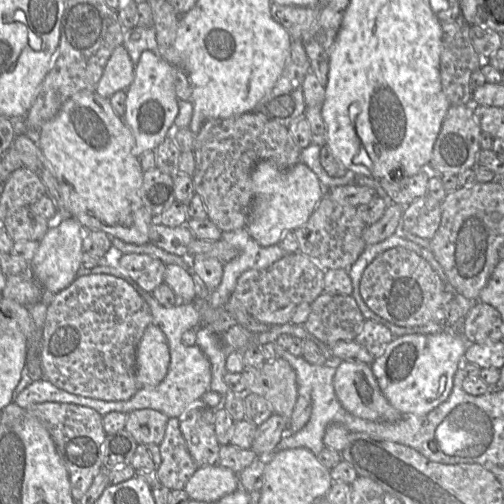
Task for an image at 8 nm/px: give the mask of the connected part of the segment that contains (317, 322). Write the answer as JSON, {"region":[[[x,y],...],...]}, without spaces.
{"region":[[[322,293],[311,304],[304,327],[329,346],[338,341],[355,340],[365,320],[352,295]]]}

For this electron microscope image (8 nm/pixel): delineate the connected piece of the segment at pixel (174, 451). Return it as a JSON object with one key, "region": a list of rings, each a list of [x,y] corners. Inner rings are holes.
{"region":[[[169,418],[159,450],[161,464],[156,471],[159,482],[169,490],[184,489],[198,466],[189,453],[178,418]]]}

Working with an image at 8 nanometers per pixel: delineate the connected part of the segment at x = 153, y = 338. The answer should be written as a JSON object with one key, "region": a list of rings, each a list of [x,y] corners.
{"region":[[[152,323],[144,331],[137,346],[136,378],[139,387],[159,385],[167,375],[170,351],[165,334]]]}

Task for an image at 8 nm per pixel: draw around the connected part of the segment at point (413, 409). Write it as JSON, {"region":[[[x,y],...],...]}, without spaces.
{"region":[[[446,329],[434,335],[410,334],[393,339],[387,345],[384,354],[375,358],[371,369],[381,392],[392,407],[402,414],[424,416],[448,399],[458,363],[465,354],[466,348],[466,340],[456,329]]]}

